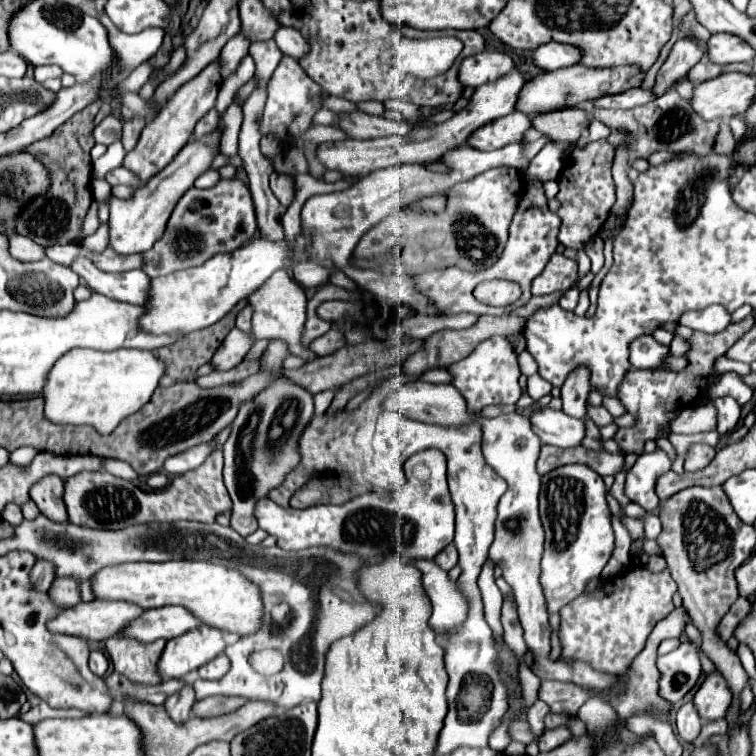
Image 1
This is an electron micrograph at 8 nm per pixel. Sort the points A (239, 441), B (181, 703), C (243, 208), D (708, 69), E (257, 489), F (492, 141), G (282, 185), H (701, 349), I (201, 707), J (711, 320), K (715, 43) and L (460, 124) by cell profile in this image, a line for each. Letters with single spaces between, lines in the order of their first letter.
A E
B
C
D
F
G
H
I
J
K
L

